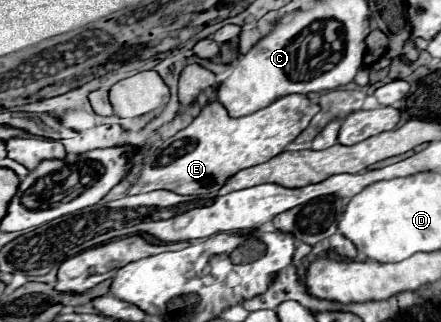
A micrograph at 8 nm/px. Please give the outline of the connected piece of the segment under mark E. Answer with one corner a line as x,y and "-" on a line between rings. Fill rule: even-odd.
286,95
252,115
234,119
222,103
214,101
206,105
186,129
162,141
162,145
150,153
138,175
138,183
132,185
128,195
156,189
166,189
178,195
218,195
220,187
238,171
280,155
286,145
308,127
318,111
320,105
312,103
306,95

